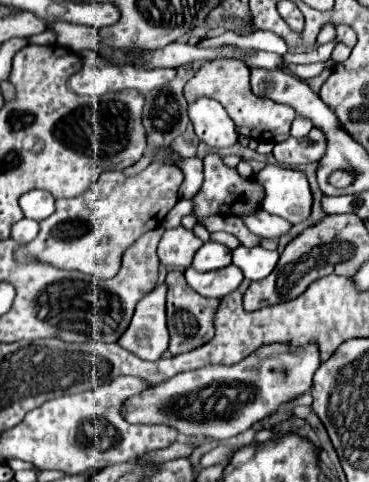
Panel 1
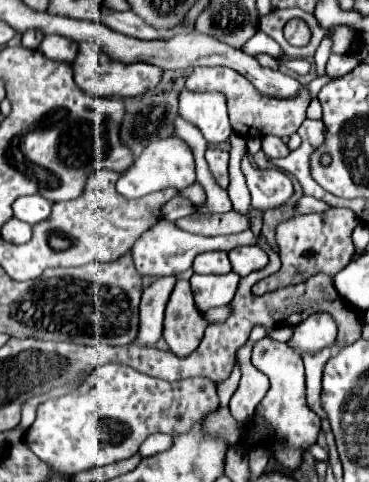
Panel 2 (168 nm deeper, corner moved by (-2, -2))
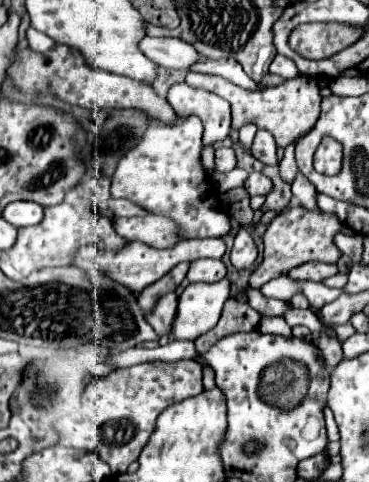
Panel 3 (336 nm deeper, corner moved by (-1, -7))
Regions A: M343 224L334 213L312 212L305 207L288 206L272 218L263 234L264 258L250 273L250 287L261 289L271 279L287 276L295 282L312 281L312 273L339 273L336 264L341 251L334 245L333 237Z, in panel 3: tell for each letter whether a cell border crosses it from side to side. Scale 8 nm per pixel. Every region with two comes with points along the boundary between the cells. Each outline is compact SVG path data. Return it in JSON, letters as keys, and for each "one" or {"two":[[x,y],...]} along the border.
{"A":{"two":[[333,263],[308,260],[294,266],[287,275]]}}

